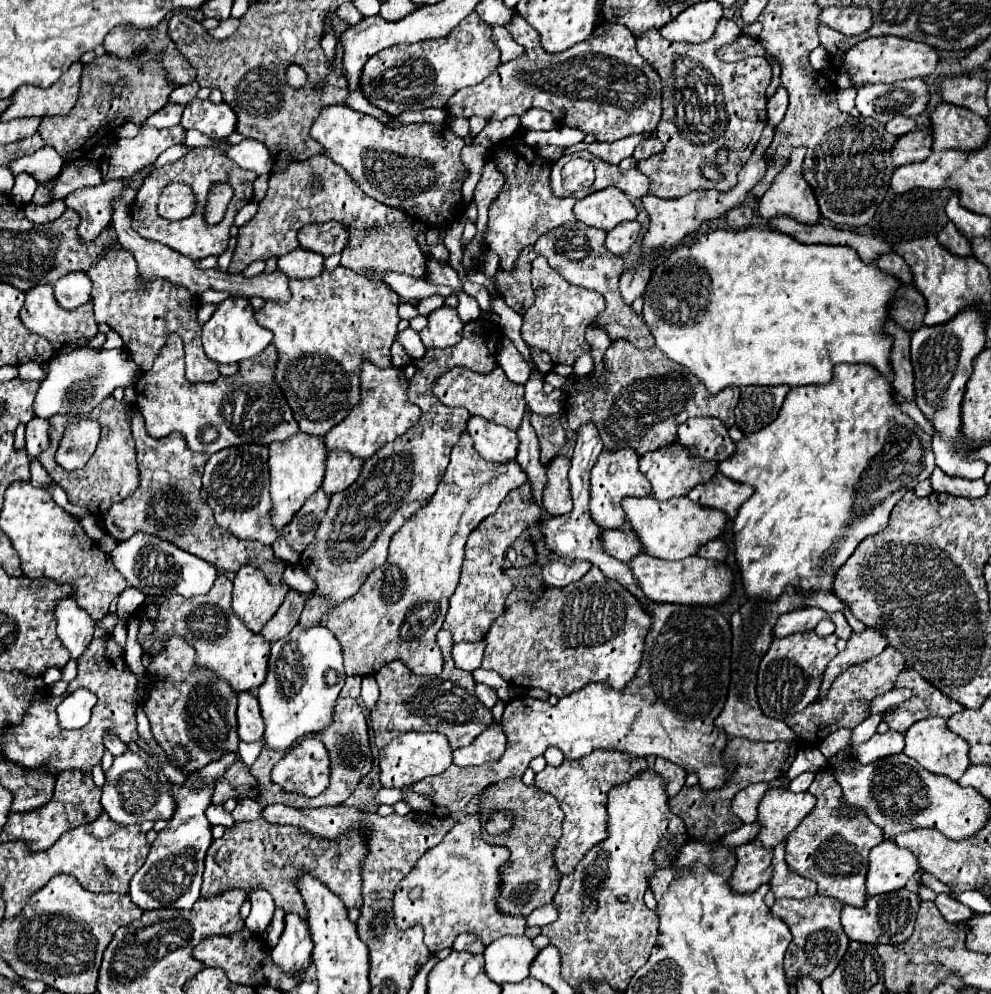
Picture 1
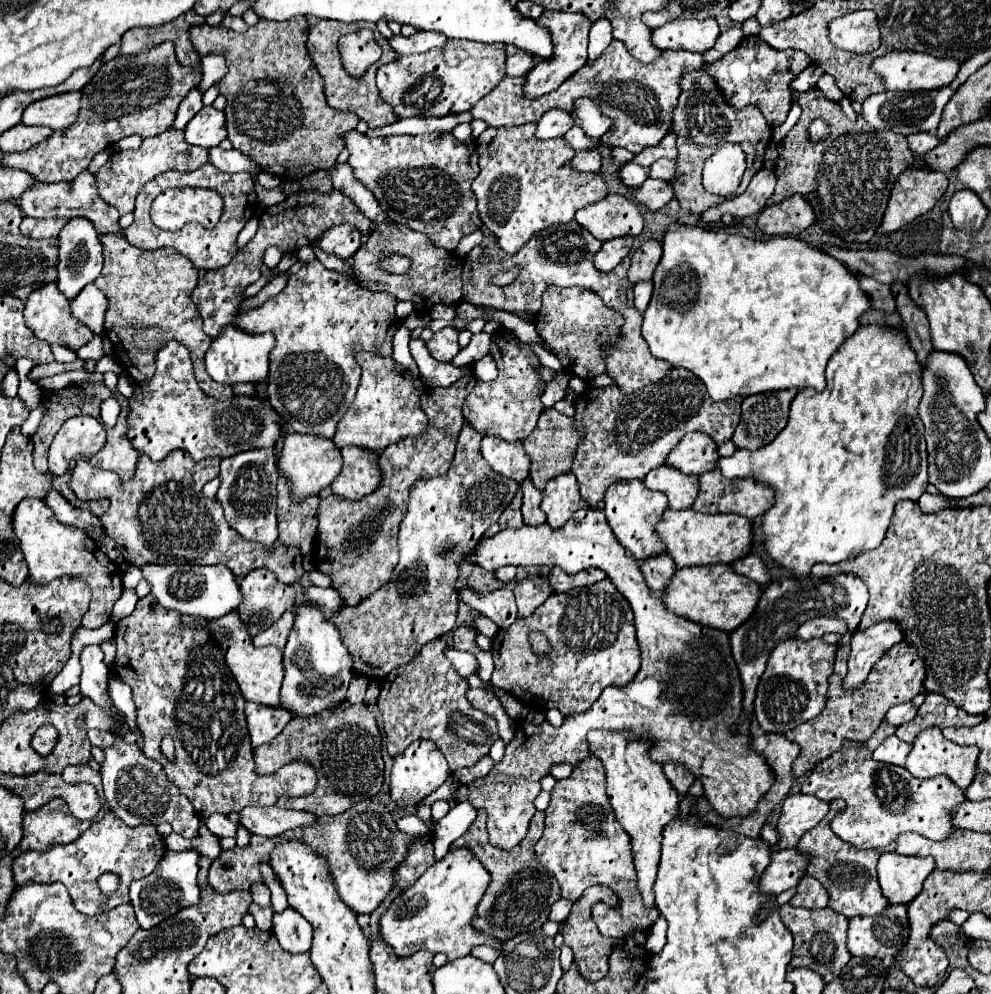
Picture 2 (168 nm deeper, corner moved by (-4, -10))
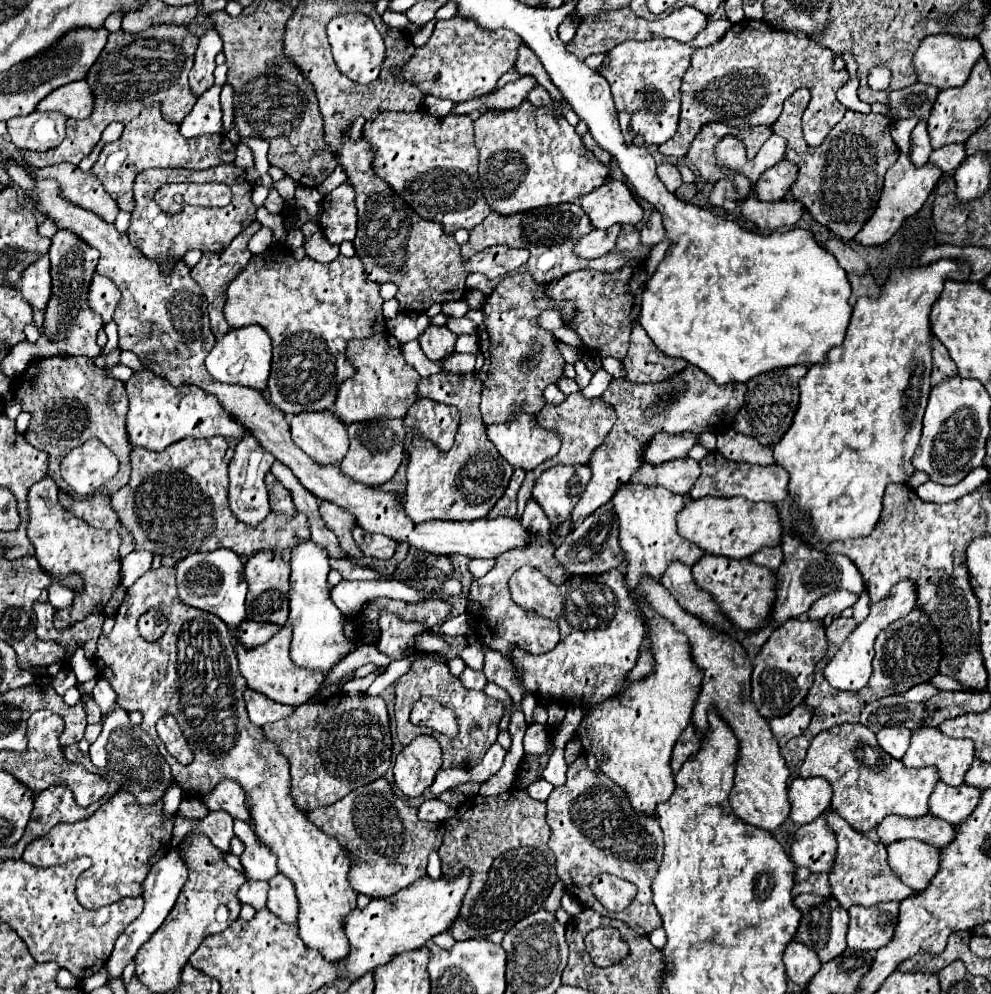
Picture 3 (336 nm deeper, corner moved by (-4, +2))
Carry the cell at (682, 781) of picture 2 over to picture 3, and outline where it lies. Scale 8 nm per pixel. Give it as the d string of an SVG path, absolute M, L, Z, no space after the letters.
M689 724L689 726L681 732L681 736L679 736L679 740L677 740L675 748L673 748L671 768L673 768L673 772L675 772L675 774L681 770L683 762L699 750L699 746L701 746L701 736L695 732L693 724Z

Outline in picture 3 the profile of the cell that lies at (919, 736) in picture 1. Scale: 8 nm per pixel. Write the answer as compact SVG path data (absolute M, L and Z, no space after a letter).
M923 726L917 728L911 736L911 746L905 752L905 756L901 758L901 762L907 768L921 768L921 766L935 766L939 772L939 780L949 784L949 786L959 786L963 784L965 772L971 768L973 762L973 744L971 740L955 740L945 736L939 728L933 726Z

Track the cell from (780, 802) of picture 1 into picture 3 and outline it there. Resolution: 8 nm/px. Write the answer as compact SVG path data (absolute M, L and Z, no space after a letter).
M795 778L789 786L791 820L795 824L807 824L821 816L831 804L833 788L823 778Z

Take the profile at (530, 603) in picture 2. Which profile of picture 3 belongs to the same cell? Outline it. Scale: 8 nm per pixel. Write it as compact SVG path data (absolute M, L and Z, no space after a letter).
M533 498L525 506L525 512L521 516L521 524L523 524L523 528L527 528L527 532L531 532L535 536L535 540L531 540L531 544L525 544L523 548L513 548L513 550L503 552L503 556L497 558L497 564L491 568L491 572L487 572L483 578L477 578L471 584L471 588L469 588L467 596L465 596L467 606L479 606L481 608L481 612L477 612L473 616L479 622L477 624L477 636L481 638L481 642L487 648L501 652L505 658L511 656L513 648L521 648L521 650L525 650L529 654L545 654L545 652L553 650L555 644L559 642L559 628L557 628L557 624L553 620L543 618L537 612L519 608L511 600L509 584L507 584L511 574L527 564L527 566L533 566L533 568L541 570L553 584L563 584L571 576L553 556L555 546L549 544L551 524L549 524L547 516L543 514L543 510L539 508L539 504Z

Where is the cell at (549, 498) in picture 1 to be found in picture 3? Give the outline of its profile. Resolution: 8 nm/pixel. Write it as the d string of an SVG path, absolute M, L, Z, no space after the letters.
M553 466L537 478L533 500L543 508L549 522L559 526L569 518L589 478L591 472L587 466Z

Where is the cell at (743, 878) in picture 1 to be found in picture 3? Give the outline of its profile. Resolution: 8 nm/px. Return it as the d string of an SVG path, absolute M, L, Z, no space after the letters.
M819 816L817 820L803 824L795 840L791 844L791 860L793 864L805 866L811 872L831 872L837 852L837 840L833 830L829 828L825 816Z

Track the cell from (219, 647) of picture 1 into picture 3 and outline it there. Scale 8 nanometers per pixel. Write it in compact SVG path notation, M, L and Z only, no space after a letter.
M283 626L263 646L257 646L253 650L245 650L245 648L237 646L237 658L239 658L239 670L243 672L249 688L265 694L273 702L297 708L297 706L309 702L317 694L317 690L321 688L321 684L325 682L329 672L307 672L307 668L295 666L289 656L289 644L291 644L291 628Z

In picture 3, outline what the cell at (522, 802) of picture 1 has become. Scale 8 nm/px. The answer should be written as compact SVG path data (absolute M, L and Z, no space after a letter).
M509 790L497 796L469 796L459 804L455 816L445 820L443 846L439 848L443 876L453 878L459 876L463 868L471 870L471 884L463 898L463 906L455 924L449 928L457 942L467 938L487 938L497 930L511 930L513 924L543 906L553 884L557 882L555 856L547 846L549 834L551 832L545 822L545 802L529 798L525 790Z

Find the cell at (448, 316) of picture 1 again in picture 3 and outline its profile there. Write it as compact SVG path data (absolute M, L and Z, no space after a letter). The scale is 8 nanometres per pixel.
M429 326L417 338L421 350L425 352L425 356L429 360L443 360L443 358L447 358L453 352L453 348L455 348L455 340L457 340L457 336L449 328L445 328L445 326Z

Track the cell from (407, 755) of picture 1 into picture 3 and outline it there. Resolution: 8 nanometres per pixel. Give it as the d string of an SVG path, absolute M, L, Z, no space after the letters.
M419 736L397 754L393 766L395 784L405 796L417 798L433 784L439 768L441 768L439 742L431 736Z

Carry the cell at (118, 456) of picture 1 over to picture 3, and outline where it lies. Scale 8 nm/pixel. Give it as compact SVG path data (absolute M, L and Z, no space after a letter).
M53 356L31 362L25 368L25 372L21 372L15 378L15 382L11 382L11 390L13 396L21 402L21 410L31 414L25 440L33 444L33 448L47 452L49 456L47 474L59 484L63 492L71 494L65 480L61 478L59 462L63 460L67 450L75 448L75 444L83 444L89 438L99 438L119 458L119 472L97 492L111 496L129 482L131 444L127 444L127 430L125 430L127 394L121 380L107 376L107 372L97 368L91 358Z

